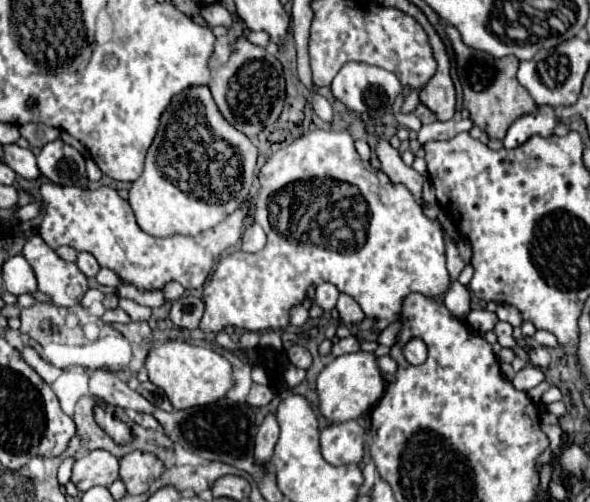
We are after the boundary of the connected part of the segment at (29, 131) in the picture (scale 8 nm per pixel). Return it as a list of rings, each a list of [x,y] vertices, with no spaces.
[[[24,124],[20,128],[20,136],[26,138],[32,146],[42,148],[46,142],[56,140],[60,136],[60,130],[52,128],[52,126],[46,126],[46,124]]]

